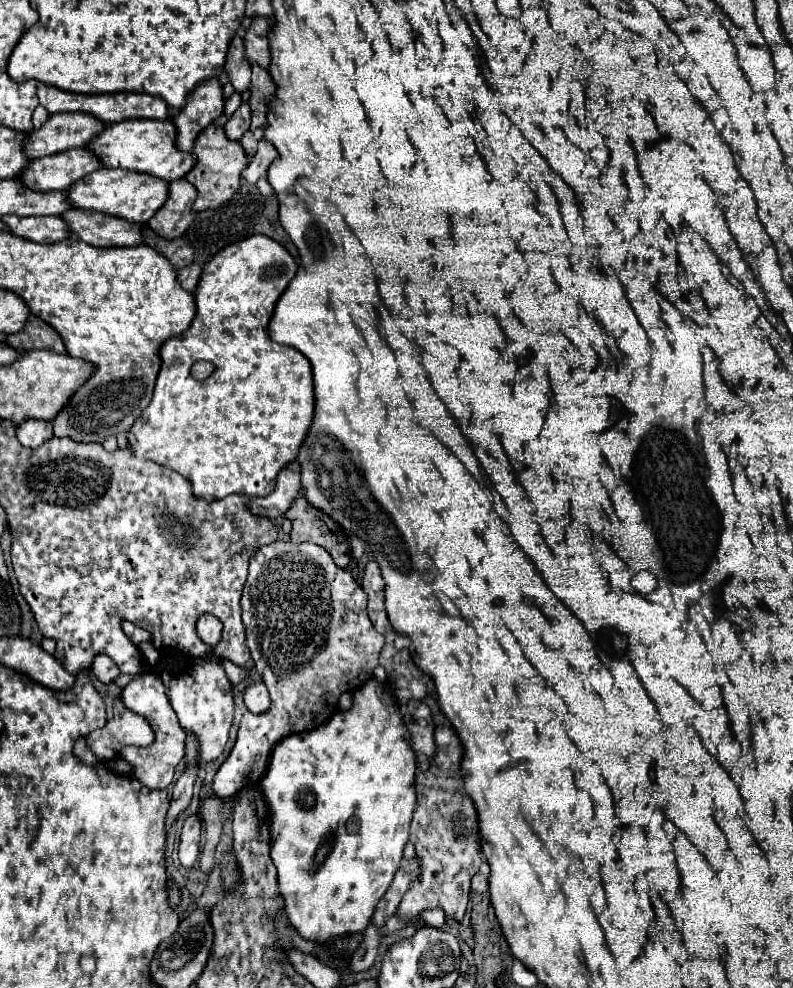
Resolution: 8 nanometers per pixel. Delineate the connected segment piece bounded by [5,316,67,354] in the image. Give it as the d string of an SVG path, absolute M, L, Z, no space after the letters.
M29 316L27 326L17 334L7 336L5 342L19 352L45 348L45 350L53 350L57 354L67 354L67 348L63 344L59 332L55 332L55 328L51 328L47 322L43 322L37 316Z

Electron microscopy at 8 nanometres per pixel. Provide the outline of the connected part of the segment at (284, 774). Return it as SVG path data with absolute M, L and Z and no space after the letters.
M375 676L369 678L367 684L363 684L359 690L353 692L353 706L349 710L345 710L345 712L339 710L335 716L331 716L331 720L327 720L319 728L305 732L305 734L291 734L287 740L281 740L273 748L271 766L265 774L265 778L261 780L263 794L267 796L267 804L271 808L271 858L279 872L279 890L285 898L285 910L287 910L289 922L299 930L299 934L305 940L325 942L325 940L341 936L341 934L363 932L367 928L377 902L387 892L387 888L399 868L399 862L403 858L403 846L409 842L409 824L411 824L413 810L417 804L415 802L417 800L415 774L417 774L417 758L415 758L415 750L409 740L409 730L403 722L399 708L397 708L395 696L391 696L389 688L383 686Z

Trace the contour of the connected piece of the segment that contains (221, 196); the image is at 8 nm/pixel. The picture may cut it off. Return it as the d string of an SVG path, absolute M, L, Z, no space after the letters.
M215 124L207 126L199 134L199 140L195 142L193 154L197 156L197 164L185 176L185 180L189 180L199 192L199 196L197 196L197 200L193 204L193 210L201 212L201 210L207 210L207 208L219 208L221 204L231 200L233 194L239 190L241 172L243 172L243 168L247 168L249 158L247 158L245 150L243 150L243 146L239 142L235 142L235 140L229 140L225 136L223 126L215 126Z

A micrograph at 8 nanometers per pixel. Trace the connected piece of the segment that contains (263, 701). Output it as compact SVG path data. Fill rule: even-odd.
M251 682L245 688L243 698L245 698L247 710L253 714L263 714L269 710L269 692L267 692L263 682Z

